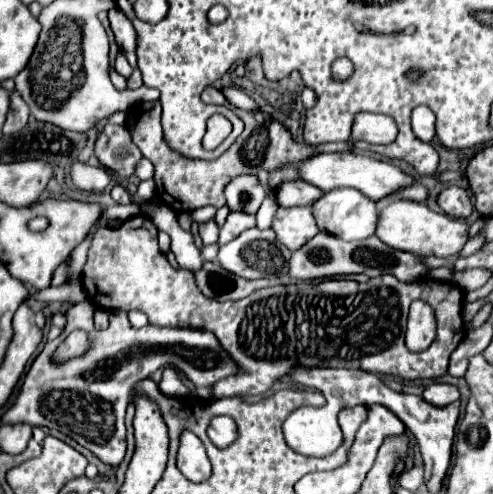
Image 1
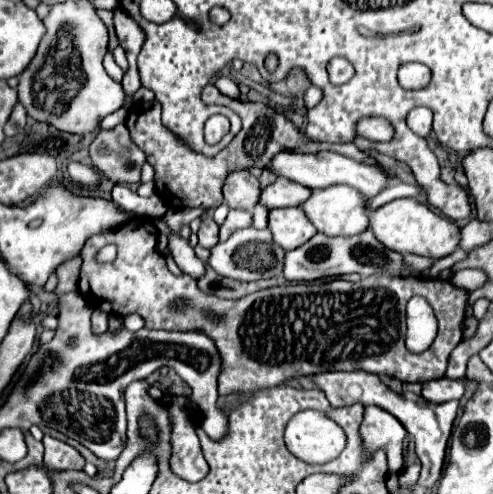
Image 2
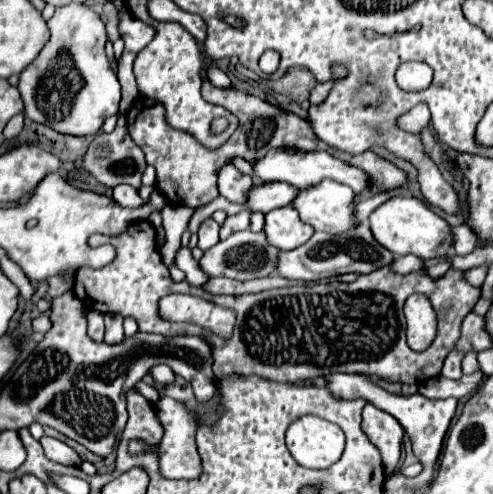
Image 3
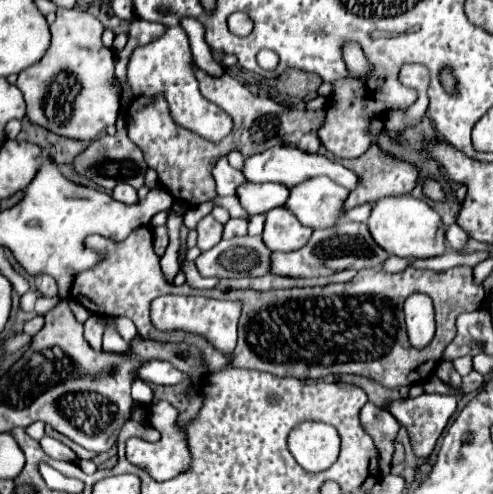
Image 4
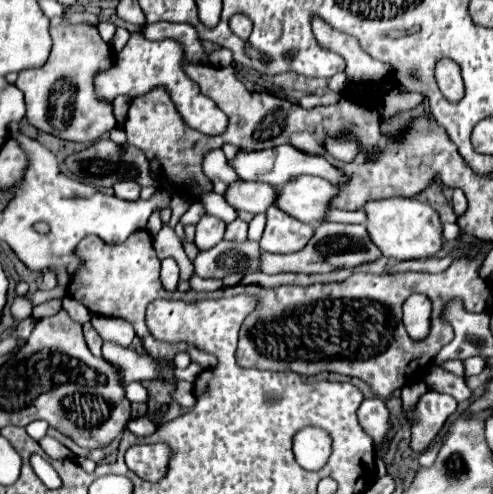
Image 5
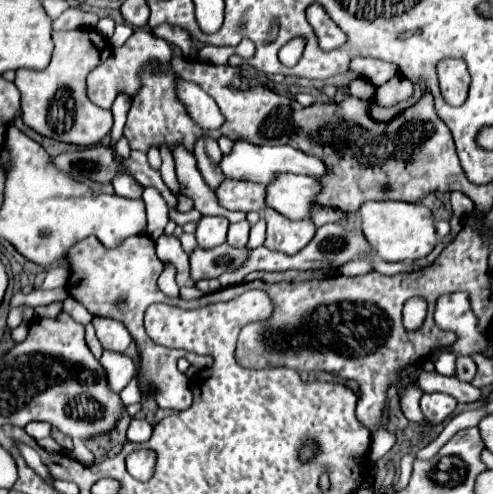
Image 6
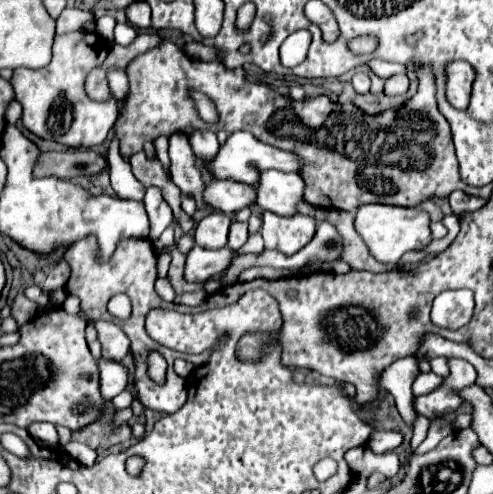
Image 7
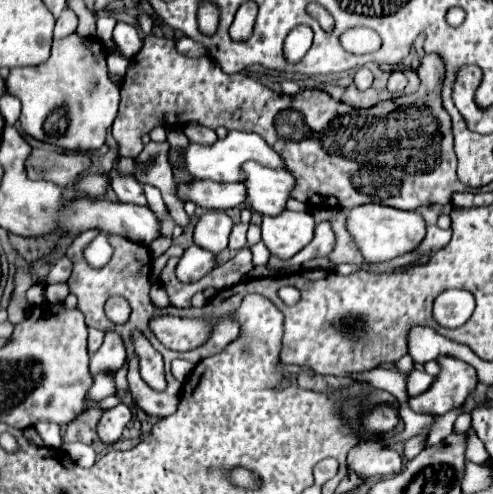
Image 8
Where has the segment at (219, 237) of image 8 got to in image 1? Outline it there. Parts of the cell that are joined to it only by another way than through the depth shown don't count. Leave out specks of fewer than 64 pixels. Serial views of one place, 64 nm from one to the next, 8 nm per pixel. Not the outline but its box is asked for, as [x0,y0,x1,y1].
[200,220,218,244]

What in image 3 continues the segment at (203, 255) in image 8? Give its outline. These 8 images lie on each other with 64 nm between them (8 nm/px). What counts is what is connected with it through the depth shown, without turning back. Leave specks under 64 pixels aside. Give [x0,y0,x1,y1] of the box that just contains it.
[200,232,278,280]

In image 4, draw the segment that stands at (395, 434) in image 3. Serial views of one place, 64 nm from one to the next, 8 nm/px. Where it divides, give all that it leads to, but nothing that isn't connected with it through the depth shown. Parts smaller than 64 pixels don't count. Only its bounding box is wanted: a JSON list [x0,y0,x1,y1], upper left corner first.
[360,401,400,477]

